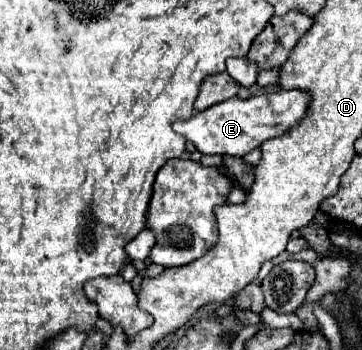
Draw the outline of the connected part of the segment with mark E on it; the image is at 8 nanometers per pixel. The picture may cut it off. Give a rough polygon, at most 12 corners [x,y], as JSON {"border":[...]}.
{"border":[[304,90],[228,98],[174,130],[202,154],[246,156],[294,128]]}

